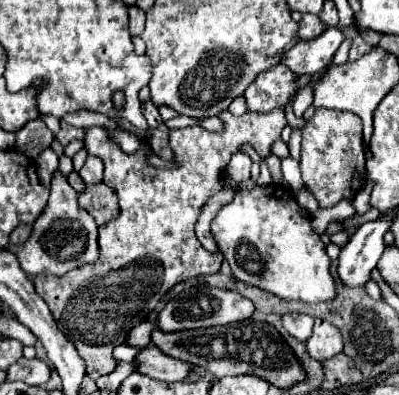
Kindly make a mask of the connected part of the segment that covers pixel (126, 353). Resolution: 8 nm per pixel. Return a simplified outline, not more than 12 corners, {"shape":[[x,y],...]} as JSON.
{"shape":[[119,345],[113,355],[117,360],[132,362],[140,349]]}

